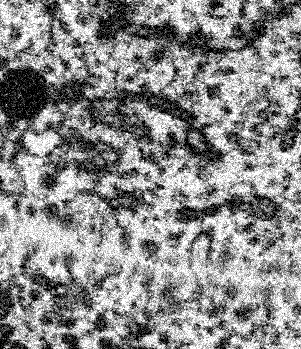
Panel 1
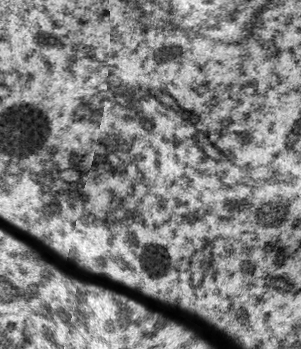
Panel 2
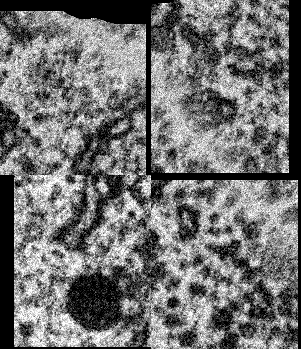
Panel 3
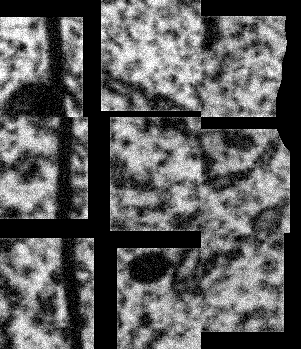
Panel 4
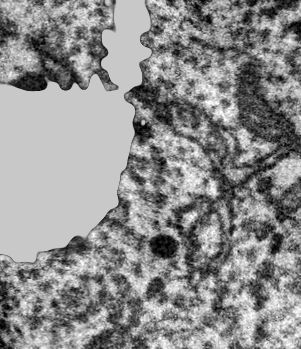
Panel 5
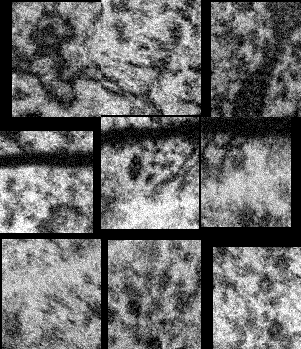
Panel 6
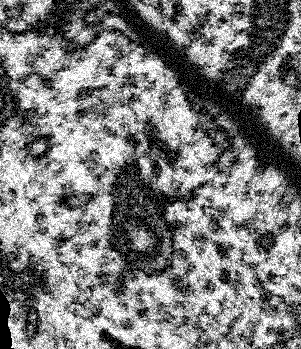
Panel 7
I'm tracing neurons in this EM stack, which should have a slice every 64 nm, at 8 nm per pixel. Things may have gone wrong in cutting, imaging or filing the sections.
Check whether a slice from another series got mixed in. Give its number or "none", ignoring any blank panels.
none

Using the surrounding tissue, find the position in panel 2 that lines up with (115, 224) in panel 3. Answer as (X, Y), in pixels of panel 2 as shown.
(109, 115)

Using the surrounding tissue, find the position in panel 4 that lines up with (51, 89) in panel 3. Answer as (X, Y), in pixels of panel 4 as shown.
(233, 98)

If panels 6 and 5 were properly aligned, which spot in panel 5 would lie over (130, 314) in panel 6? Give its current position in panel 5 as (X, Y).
(116, 319)

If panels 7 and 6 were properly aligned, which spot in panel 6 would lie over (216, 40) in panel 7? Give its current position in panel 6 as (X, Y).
(245, 37)

